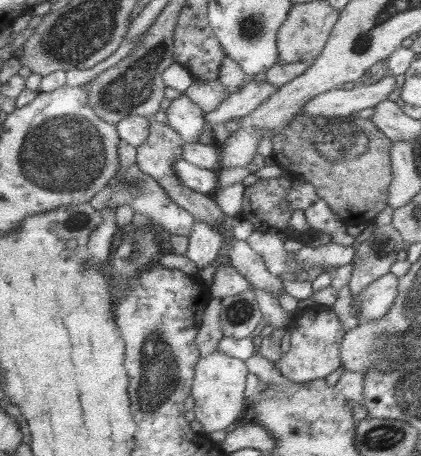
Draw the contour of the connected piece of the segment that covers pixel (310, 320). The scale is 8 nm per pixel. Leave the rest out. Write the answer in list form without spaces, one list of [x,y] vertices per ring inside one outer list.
[[[312,304],[291,313],[289,323],[290,350],[282,354],[275,366],[282,376],[295,383],[306,383],[316,378],[325,378],[331,372],[342,367],[340,360],[340,344],[342,343],[346,327],[338,319],[333,308],[322,304]]]

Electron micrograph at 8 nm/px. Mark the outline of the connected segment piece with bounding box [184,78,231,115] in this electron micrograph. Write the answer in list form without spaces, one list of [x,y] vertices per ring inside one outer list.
[[[195,78],[194,82],[184,91],[184,94],[188,95],[188,98],[202,109],[204,115],[216,110],[220,106],[220,102],[231,95],[218,78]]]

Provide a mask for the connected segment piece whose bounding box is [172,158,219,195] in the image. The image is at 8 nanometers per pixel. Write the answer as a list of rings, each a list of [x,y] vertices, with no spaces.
[[[184,158],[174,164],[180,183],[186,187],[204,194],[213,195],[218,187],[218,171],[196,166]]]

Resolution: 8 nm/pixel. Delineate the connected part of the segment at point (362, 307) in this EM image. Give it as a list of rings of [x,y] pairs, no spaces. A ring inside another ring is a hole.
[[[389,273],[380,276],[369,286],[351,297],[352,314],[360,321],[382,318],[397,297],[398,277]]]

